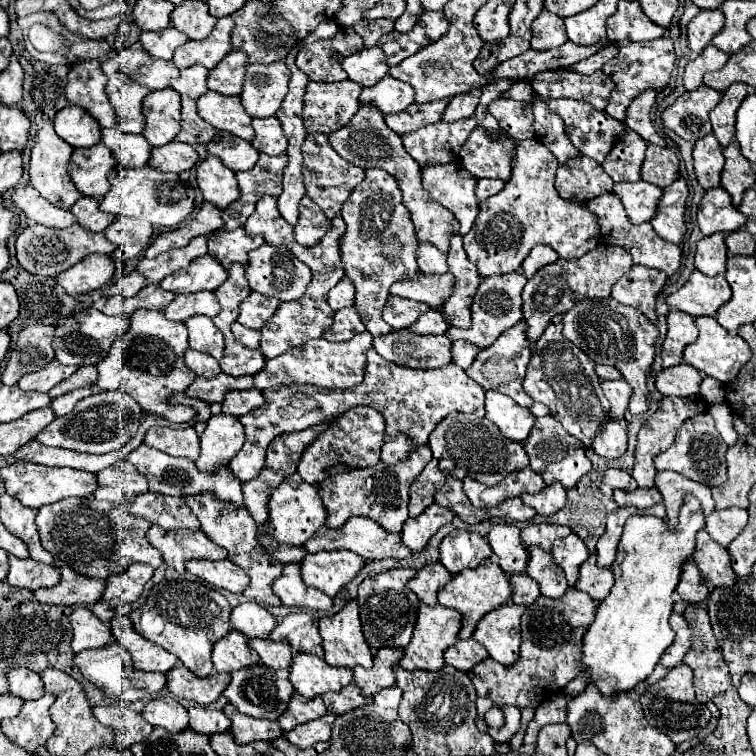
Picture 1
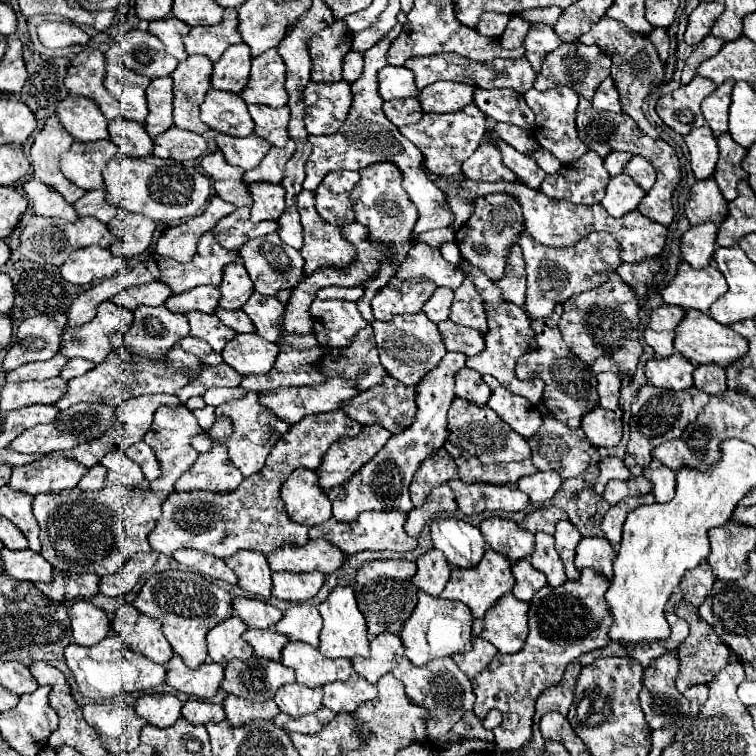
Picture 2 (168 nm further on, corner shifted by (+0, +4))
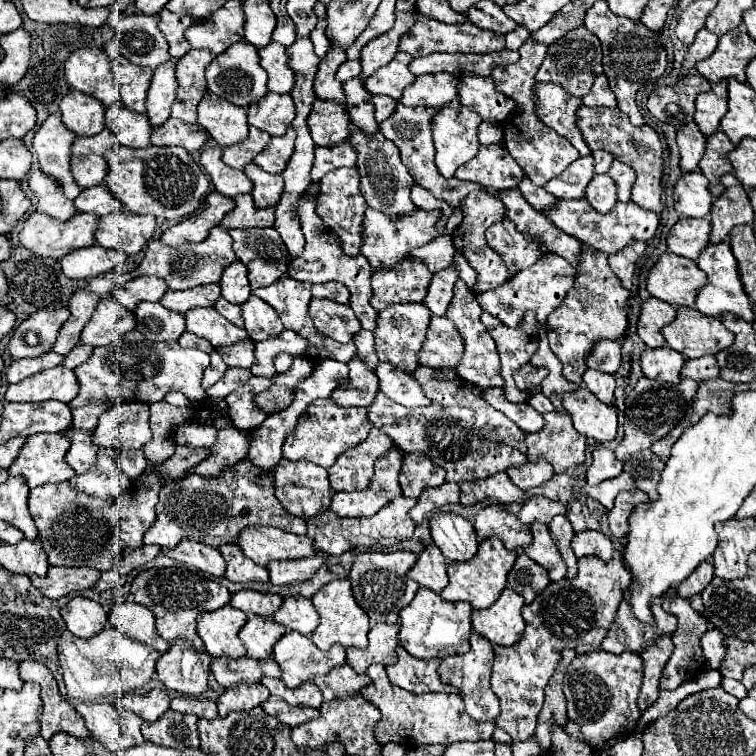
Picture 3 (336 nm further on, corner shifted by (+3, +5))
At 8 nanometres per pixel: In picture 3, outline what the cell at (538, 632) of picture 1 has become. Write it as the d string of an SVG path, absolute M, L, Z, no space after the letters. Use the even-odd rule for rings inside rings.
M597 556L579 558L579 576L575 580L551 582L533 604L523 608L525 632L521 640L509 648L495 646L491 688L501 700L501 714L495 722L513 740L529 740L533 736L537 714L543 706L543 688L553 676L561 650L569 646L569 640L585 640L585 644L599 646L607 636L631 576L621 558L609 562Z

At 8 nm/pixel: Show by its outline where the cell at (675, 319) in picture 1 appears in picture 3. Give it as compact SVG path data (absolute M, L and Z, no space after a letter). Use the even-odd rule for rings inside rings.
M649 298L641 304L641 314L637 320L637 334L649 348L665 346L661 328L675 318L675 308L657 298Z

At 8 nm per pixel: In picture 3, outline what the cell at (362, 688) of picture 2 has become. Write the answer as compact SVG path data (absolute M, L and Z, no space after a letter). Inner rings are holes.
M341 664L341 666L333 668L329 674L313 678L313 682L321 690L323 700L331 702L335 698L345 698L345 696L357 694L361 688L365 688L369 684L369 676L357 674L349 664Z

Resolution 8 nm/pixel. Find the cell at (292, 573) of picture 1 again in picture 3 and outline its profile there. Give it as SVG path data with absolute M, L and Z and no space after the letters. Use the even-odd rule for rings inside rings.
M315 554L313 558L297 558L297 560L285 560L285 562L269 562L269 580L277 586L285 584L299 584L309 580L319 566L323 564L325 554Z

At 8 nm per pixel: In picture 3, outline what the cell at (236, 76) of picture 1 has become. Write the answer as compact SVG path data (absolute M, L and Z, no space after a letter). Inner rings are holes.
M245 40L229 46L221 56L215 56L213 62L205 68L205 76L207 76L209 92L243 108L247 108L251 102L259 102L269 92L265 86L267 74L259 64L257 48Z

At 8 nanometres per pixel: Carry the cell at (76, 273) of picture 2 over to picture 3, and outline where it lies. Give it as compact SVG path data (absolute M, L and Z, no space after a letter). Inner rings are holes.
M87 246L69 252L61 260L61 268L67 278L93 278L105 274L125 262L125 254L121 250L109 250L103 246Z

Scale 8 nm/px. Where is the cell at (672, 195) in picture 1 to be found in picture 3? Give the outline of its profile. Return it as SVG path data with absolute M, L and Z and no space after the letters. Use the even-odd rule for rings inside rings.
M581 106L577 110L577 126L581 128L585 142L589 144L591 150L607 150L615 156L615 160L629 164L635 174L637 180L633 184L631 190L631 200L637 202L639 206L653 210L657 214L661 214L663 204L661 204L661 174L663 174L663 148L661 148L661 140L657 136L657 132L643 124L643 126L633 126L629 122L629 118L625 114L621 114L619 108L611 110L611 108L587 108Z

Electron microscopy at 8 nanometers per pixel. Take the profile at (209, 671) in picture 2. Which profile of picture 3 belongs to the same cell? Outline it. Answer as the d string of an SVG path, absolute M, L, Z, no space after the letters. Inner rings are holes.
M177 638L169 650L161 654L155 672L167 690L175 690L183 696L203 694L207 690L211 656L205 650L197 650L191 642Z

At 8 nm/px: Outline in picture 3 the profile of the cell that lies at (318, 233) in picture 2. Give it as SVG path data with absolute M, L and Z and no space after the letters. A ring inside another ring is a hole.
M301 198L299 200L299 218L301 218L301 226L303 226L303 234L305 234L305 248L301 252L301 256L297 256L293 260L293 264L289 264L289 276L295 280L305 280L311 284L319 284L319 282L341 282L349 288L351 292L351 308L357 316L357 320L361 322L361 328L365 330L375 330L377 328L377 310L373 310L373 306L369 304L371 298L371 266L367 262L365 256L355 256L349 258L343 254L341 250L341 242L337 240L337 234L333 234L333 230L327 230L327 226L323 226L321 218L315 212L315 202L309 198Z

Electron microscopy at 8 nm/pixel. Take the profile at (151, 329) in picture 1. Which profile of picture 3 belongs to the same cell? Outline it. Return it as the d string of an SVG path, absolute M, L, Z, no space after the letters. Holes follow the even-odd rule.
M141 302L135 310L137 330L151 340L179 340L185 330L185 318L167 310L159 302Z

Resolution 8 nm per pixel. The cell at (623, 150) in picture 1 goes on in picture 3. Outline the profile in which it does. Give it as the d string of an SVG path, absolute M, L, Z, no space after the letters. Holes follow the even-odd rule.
M595 150L595 152L591 152L591 156L595 160L595 172L597 174L605 174L609 170L609 166L613 164L613 156L605 150Z

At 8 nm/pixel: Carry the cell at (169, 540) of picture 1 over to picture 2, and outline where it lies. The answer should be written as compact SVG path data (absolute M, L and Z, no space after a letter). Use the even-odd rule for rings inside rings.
M344 411L316 413L300 419L290 427L286 435L280 437L280 443L272 447L264 469L246 477L236 491L228 495L208 491L170 493L162 503L162 517L156 521L156 527L148 535L152 549L166 557L172 557L172 553L178 549L196 549L226 559L240 549L252 549L268 555L284 545L302 547L308 543L308 527L290 521L280 499L280 487L294 469L316 469L330 443L340 437L354 437L358 433L360 423L352 421L348 415L344 415Z

